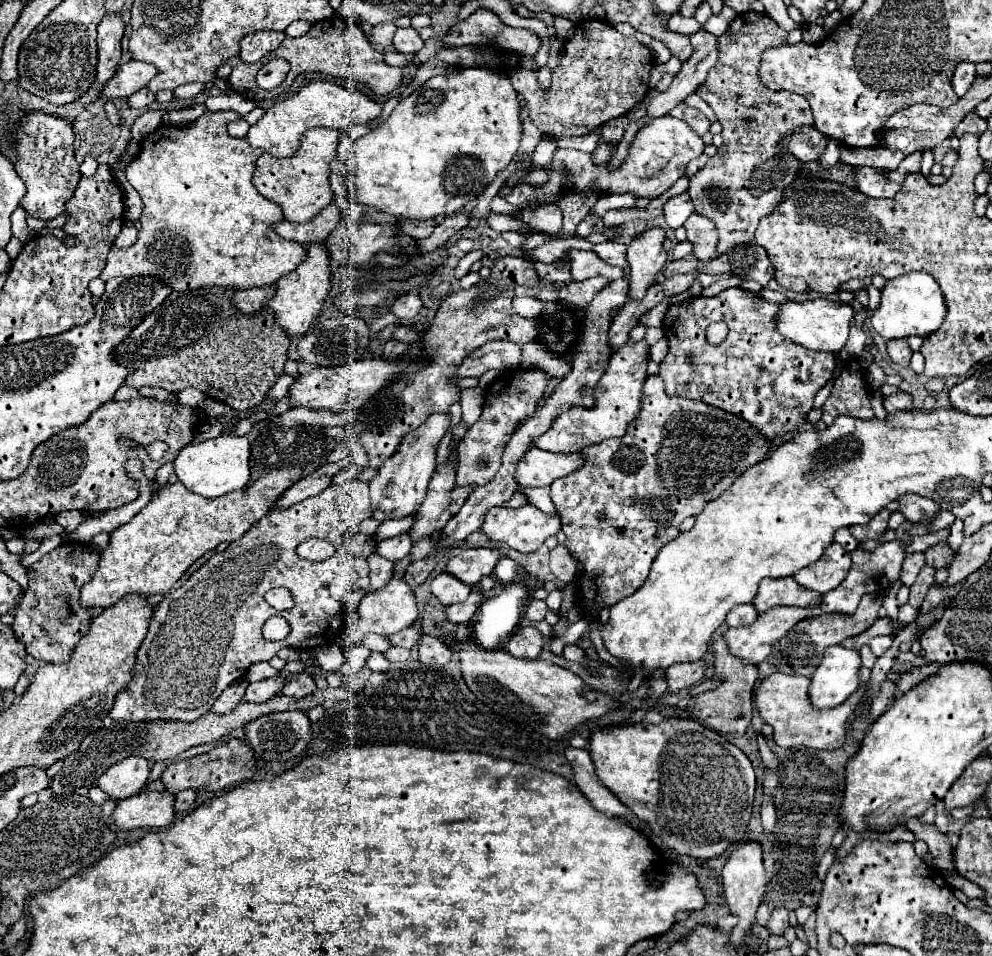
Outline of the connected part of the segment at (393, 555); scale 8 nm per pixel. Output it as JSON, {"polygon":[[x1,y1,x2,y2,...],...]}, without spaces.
{"polygon":[[400,533,398,537,394,539,388,539,384,541,384,549,376,549,382,557,390,559,390,561,400,561,404,559,412,549,412,539,410,539,410,533]]}

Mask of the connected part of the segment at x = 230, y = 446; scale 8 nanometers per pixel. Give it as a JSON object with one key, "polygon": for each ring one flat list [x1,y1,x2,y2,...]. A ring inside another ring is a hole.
{"polygon":[[220,435,216,439,208,439,198,445,182,447,178,457,174,459,174,473,190,491,214,499,246,487,250,479,250,453,252,445,246,437]]}

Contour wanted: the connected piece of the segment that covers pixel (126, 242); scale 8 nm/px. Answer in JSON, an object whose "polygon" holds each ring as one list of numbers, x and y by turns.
{"polygon":[[126,221,126,223,122,225,122,231,120,231,120,235,116,237,114,245,116,245,116,247,130,247,130,245,136,241,136,235,138,235,138,229,134,227,134,223,132,223,132,221]]}

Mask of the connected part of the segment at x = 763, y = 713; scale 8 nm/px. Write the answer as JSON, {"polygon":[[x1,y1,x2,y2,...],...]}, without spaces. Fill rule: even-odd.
{"polygon":[[782,671,772,673,770,677,762,679,760,685,752,693,754,707,758,709,760,717,774,727,772,739,780,747,810,747,810,749,838,749,846,739,846,721,854,713,856,705,860,703,862,693,856,691,846,699,846,703,834,709,814,709,810,699,806,697,806,677,802,675,786,675]]}

